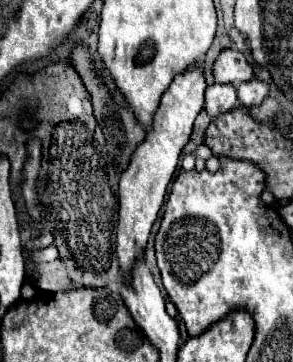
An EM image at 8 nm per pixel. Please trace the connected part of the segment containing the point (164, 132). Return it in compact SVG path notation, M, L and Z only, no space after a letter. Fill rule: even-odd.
M190 64L186 72L178 74L170 88L164 92L158 110L154 112L152 126L146 132L146 138L142 144L138 144L138 150L134 150L134 156L130 158L130 164L126 172L120 176L120 220L118 220L118 260L120 270L130 272L130 266L134 264L136 256L144 252L150 228L154 220L158 218L158 210L164 202L168 184L174 176L178 158L182 148L188 144L192 124L198 116L198 112L204 108L204 90L206 90L206 78L202 64Z

